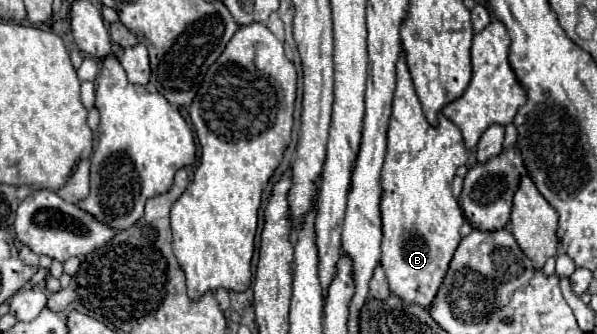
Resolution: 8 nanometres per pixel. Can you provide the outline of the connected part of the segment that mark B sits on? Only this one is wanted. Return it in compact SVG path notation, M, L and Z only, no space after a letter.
M404 51L396 63L396 77L388 125L388 153L380 175L382 267L394 295L406 303L418 303L430 309L446 275L446 267L460 243L464 217L452 195L452 179L456 169L466 163L468 153L458 127L448 117L438 113L436 125L424 117Z

